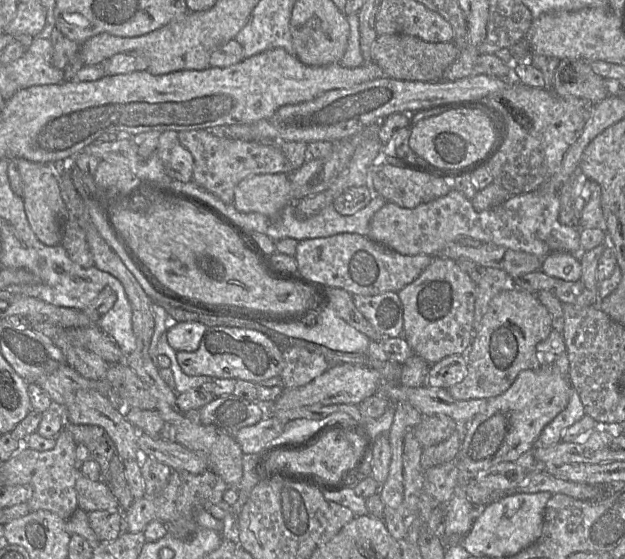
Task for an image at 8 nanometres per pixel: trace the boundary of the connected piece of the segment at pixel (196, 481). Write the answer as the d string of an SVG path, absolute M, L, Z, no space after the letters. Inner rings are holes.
M211 469L201 474L185 471L172 471L166 487L155 496L147 496L136 500L124 513L124 530L131 533L144 532L148 523L154 520L163 523L177 520L181 517L192 519L196 507L206 504L217 504L222 501L223 494L228 488L226 482Z

